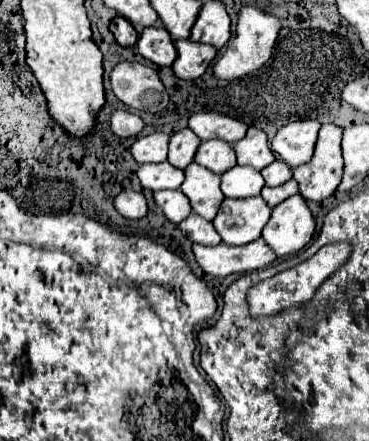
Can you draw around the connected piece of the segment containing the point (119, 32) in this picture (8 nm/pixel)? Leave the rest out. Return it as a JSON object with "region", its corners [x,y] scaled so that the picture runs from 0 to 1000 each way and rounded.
{"region":[[[312,36],[312,41],[301,45],[301,73],[306,73],[312,91],[317,91],[328,104],[339,104],[339,109],[366,104],[371,73],[366,73],[366,63],[355,59],[350,45],[333,45],[328,36]]]}

